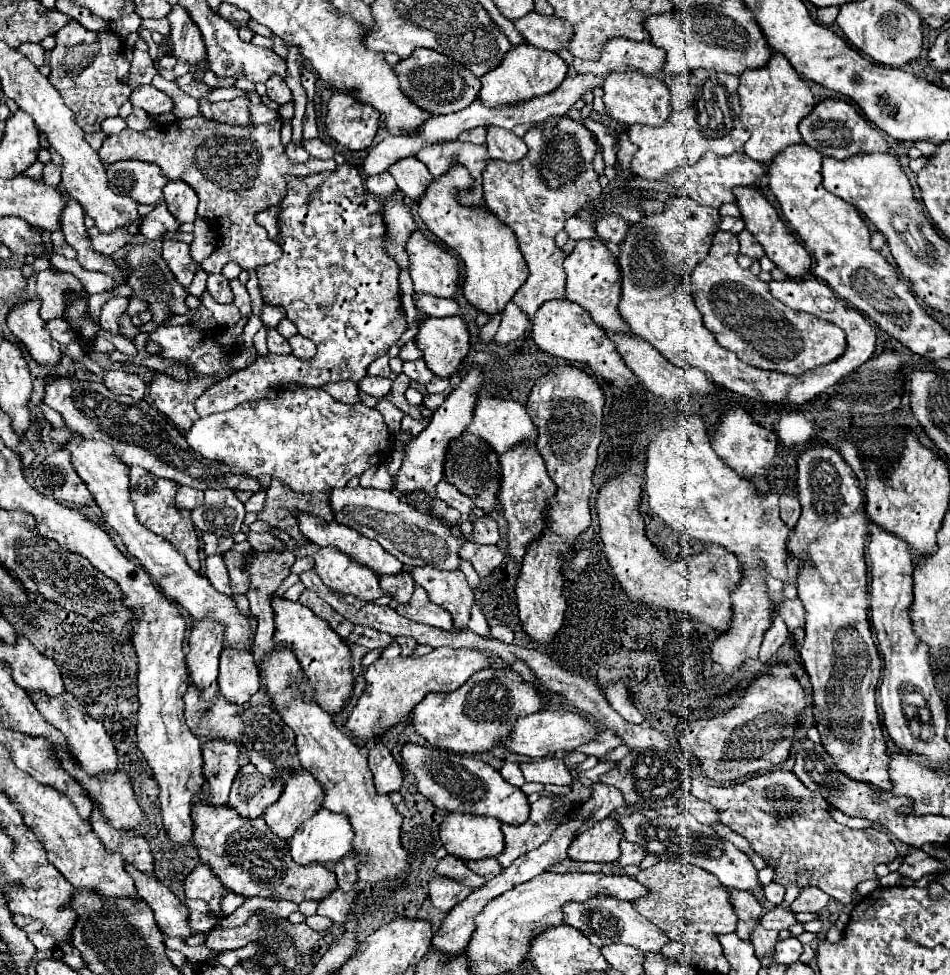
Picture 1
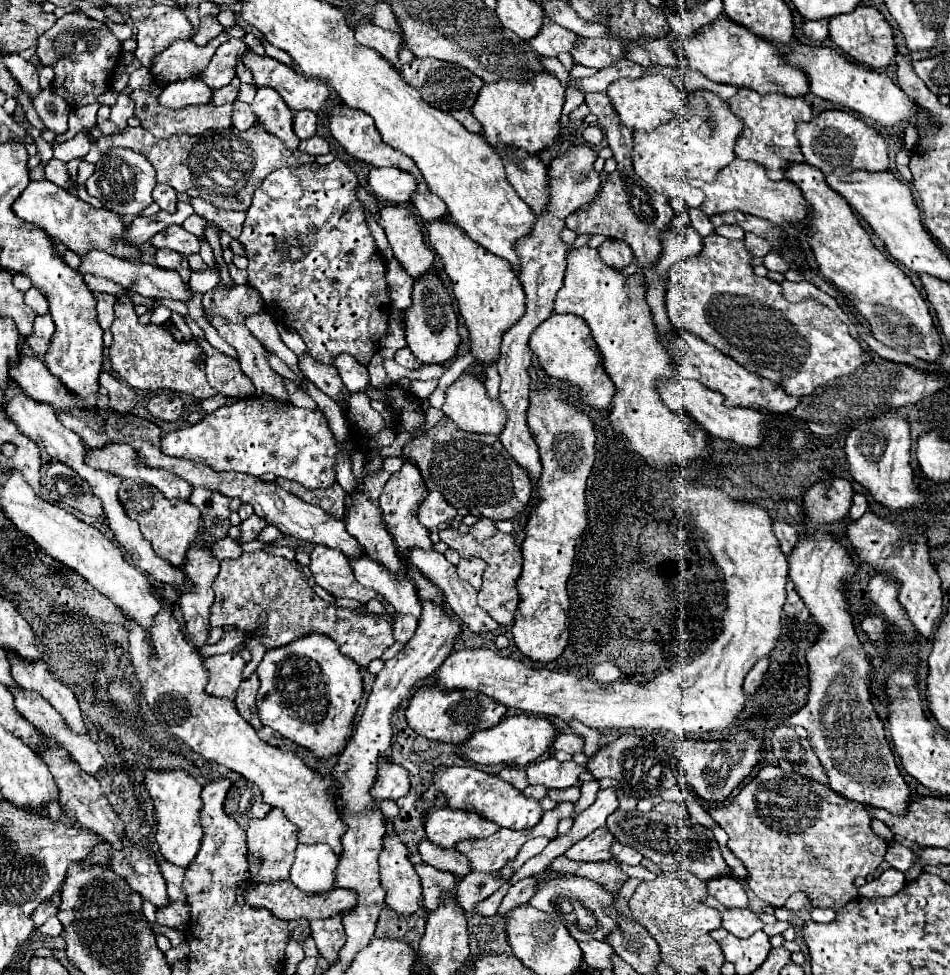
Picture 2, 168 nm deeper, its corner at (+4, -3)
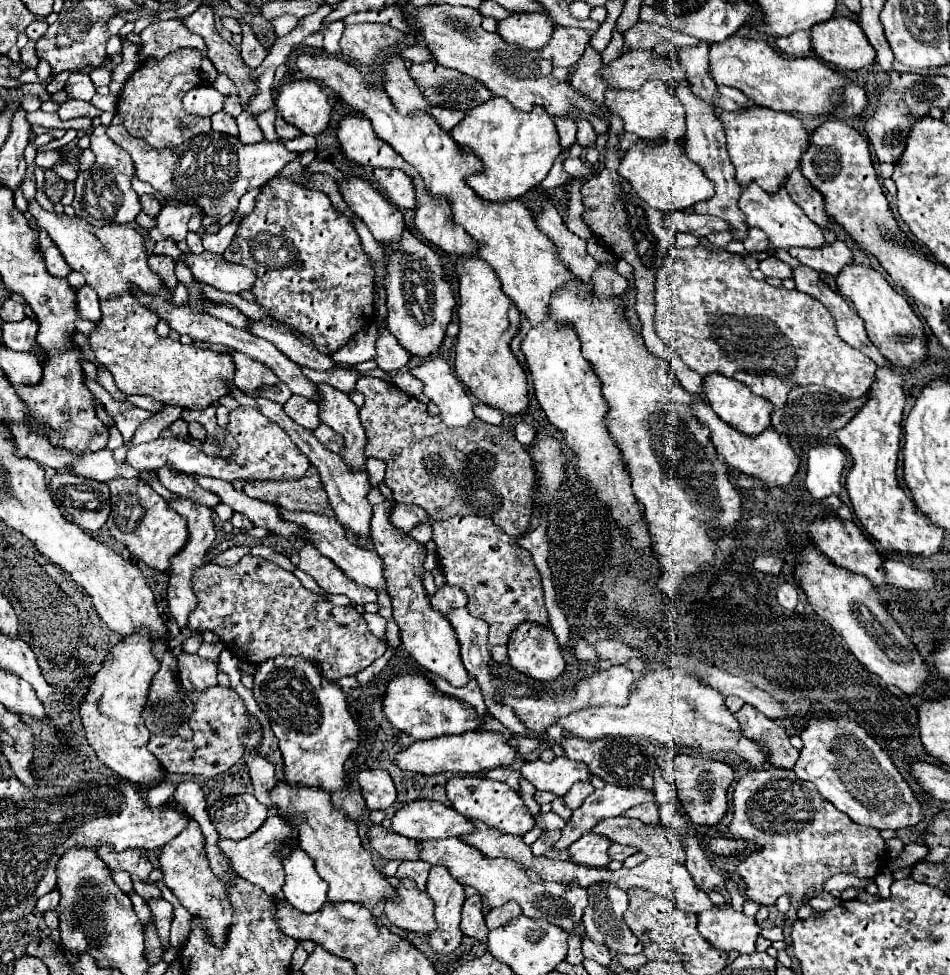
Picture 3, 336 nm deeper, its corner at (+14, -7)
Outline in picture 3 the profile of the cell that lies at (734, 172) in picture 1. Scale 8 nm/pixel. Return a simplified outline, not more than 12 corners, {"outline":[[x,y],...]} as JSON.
{"outline":[[784,186],[742,190],[740,210],[776,248],[822,248],[824,230]]}

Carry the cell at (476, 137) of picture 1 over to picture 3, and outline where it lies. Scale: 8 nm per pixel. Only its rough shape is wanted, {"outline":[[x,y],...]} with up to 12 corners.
{"outline":[[434,106],[432,116],[444,132],[450,132],[464,118],[454,112]]}

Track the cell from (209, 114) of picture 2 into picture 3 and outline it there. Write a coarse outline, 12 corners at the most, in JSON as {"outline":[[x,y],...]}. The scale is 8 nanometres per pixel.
{"outline":[[200,52],[138,66],[118,94],[122,124],[154,148],[211,131],[182,108],[204,84]]}

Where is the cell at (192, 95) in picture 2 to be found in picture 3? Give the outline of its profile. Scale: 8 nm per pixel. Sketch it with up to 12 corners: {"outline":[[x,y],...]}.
{"outline":[[198,86],[184,96],[184,108],[212,116],[226,96],[212,86]]}

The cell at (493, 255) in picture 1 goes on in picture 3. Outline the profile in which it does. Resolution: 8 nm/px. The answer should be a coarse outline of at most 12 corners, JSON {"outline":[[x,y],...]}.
{"outline":[[478,256],[460,284],[454,370],[482,404],[524,416],[530,384],[510,350],[520,312]]}

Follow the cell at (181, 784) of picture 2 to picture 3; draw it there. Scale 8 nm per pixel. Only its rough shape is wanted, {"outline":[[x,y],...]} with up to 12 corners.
{"outline":[[196,822],[160,854],[166,886],[224,948],[232,904]]}

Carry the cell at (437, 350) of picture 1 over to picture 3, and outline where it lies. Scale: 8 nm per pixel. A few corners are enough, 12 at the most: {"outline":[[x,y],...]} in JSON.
{"outline":[[408,228],[384,246],[388,332],[428,358],[456,294]]}

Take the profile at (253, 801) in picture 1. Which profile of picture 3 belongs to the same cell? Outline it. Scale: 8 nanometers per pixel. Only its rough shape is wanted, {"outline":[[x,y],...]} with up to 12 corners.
{"outline":[[252,794],[208,810],[220,838],[248,838],[268,818]]}

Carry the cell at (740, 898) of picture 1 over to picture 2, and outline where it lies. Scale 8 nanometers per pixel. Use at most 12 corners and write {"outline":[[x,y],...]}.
{"outline":[[734,876],[708,882],[708,894],[726,908],[746,908],[748,896]]}

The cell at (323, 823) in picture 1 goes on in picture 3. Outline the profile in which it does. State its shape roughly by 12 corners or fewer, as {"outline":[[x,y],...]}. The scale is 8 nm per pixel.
{"outline":[[296,848],[284,862],[286,902],[306,914],[326,902],[328,884]]}

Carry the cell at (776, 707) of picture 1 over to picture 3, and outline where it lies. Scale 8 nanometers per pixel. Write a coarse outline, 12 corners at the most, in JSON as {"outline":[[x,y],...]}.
{"outline":[[676,756],[676,794],[688,818],[716,826],[734,770]]}

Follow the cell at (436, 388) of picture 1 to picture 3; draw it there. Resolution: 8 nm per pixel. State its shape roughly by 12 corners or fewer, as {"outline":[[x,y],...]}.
{"outline":[[398,372],[392,378],[402,392],[418,396],[420,380],[410,372]]}

